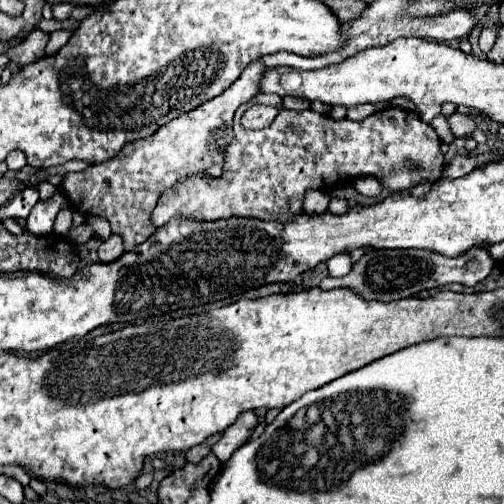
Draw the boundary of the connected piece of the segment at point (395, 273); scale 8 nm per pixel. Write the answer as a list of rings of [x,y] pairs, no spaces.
[[[383,249],[383,251],[367,251],[361,261],[351,269],[345,277],[325,277],[319,287],[321,289],[335,289],[335,287],[349,287],[357,295],[375,301],[395,301],[413,297],[419,291],[459,283],[459,285],[477,285],[483,281],[493,267],[493,257],[487,249],[469,249],[459,257],[445,257],[441,253],[433,253],[427,249]]]

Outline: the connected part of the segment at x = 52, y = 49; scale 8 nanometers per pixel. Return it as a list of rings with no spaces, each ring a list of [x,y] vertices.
[[[59,29],[59,31],[53,31],[51,35],[49,35],[49,41],[47,41],[47,47],[45,47],[45,55],[53,55],[53,53],[57,53],[67,41],[69,41],[69,37],[73,35],[73,31],[69,31],[69,29]]]

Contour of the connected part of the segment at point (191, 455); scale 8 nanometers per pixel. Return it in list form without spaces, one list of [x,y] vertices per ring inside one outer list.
[[[215,433],[213,437],[205,439],[201,445],[197,445],[197,447],[189,449],[189,451],[187,451],[187,461],[191,461],[191,463],[199,463],[199,461],[201,461],[209,451],[211,451],[213,443],[215,443],[215,441],[219,441],[219,437],[221,437],[221,433]]]

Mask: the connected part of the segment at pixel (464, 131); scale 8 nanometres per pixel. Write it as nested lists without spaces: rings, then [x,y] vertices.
[[[453,113],[453,115],[449,115],[447,117],[447,121],[449,121],[449,129],[451,129],[451,135],[453,137],[469,137],[473,131],[475,131],[475,121],[473,121],[473,117],[469,117],[469,115],[463,115],[463,113]]]

